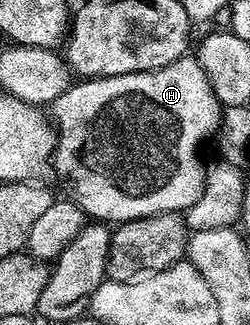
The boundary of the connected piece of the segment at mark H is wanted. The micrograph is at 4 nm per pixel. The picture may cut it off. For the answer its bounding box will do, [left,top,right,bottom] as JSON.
[51,56,222,224]

